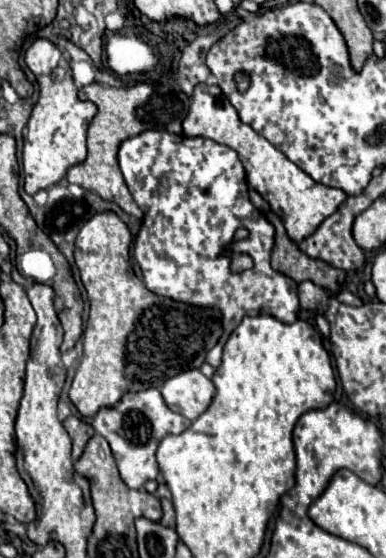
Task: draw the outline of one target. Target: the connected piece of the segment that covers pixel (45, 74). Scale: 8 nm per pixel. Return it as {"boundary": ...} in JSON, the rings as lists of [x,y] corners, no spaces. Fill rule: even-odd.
{"boundary":[[[36,39],[26,51],[26,65],[36,75],[39,95],[24,141],[24,191],[36,195],[50,185],[56,185],[70,167],[86,159],[86,129],[96,115],[96,105],[78,99],[78,89],[72,81],[72,71],[62,53],[48,39]]]}

